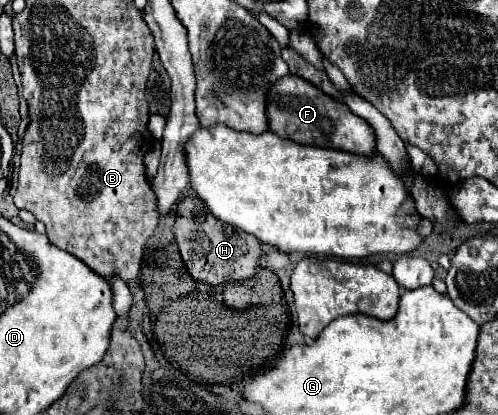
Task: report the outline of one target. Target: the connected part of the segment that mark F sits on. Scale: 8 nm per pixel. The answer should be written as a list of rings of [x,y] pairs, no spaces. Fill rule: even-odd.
[[[289,74],[271,88],[267,96],[267,116],[271,132],[281,138],[289,138],[299,144],[335,148],[349,154],[377,154],[377,138],[371,124],[355,116],[343,102],[319,92],[319,88],[313,88],[313,84],[307,84],[307,80],[301,80],[299,76]]]

